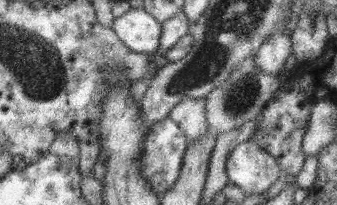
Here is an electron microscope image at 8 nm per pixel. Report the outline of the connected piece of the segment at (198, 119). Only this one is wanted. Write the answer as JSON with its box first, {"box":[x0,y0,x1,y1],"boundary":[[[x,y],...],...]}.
{"box":[167,97,207,143],"boundary":[[[185,97],[167,114],[179,126],[188,143],[205,137],[207,133],[205,101],[205,98]]]}

